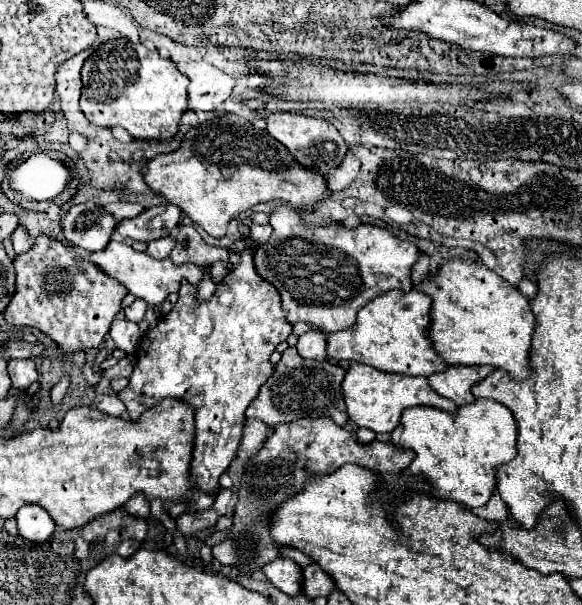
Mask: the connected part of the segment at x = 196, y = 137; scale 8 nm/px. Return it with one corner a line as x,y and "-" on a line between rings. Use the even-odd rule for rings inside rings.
223,114
221,118
191,128
175,152
159,154
147,162
143,170
143,180
153,192
163,196
169,204
179,206
197,226
201,226
213,238
225,236
227,224
233,218
237,218
239,212
253,208
259,202
283,200
299,210
313,210
315,202
327,198
325,178
321,178
313,170
301,168
289,156
289,152
285,152
285,146
281,142
273,140
267,132
257,132
251,122
235,114

